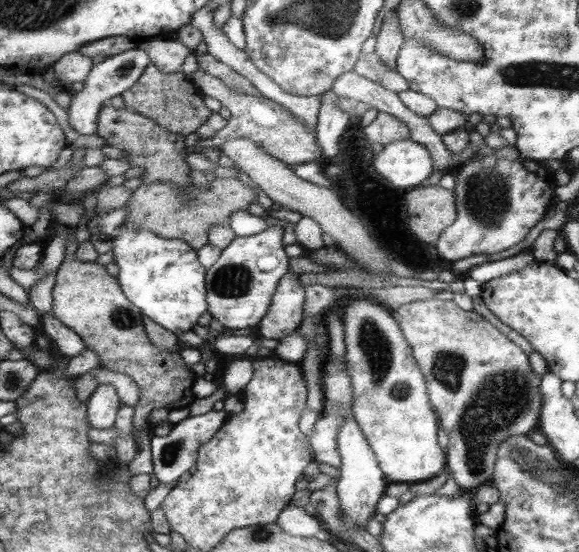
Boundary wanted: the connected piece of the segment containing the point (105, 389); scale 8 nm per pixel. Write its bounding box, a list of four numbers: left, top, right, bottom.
[89,384,123,429]

